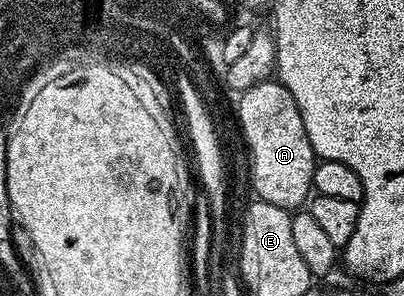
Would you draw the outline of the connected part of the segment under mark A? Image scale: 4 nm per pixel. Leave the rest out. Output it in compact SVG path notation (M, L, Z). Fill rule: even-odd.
M273 79L258 83L247 89L245 93L239 94L238 105L241 115L239 127L250 158L250 185L253 190L256 188L255 196L266 203L274 203L274 207L282 207L289 211L299 210L303 206L300 204L304 200L305 204L313 192L312 176L316 170L318 158L306 135L306 127L302 123L298 103L294 103L294 95L290 95L290 91L286 91L286 87L281 85L279 80Z

